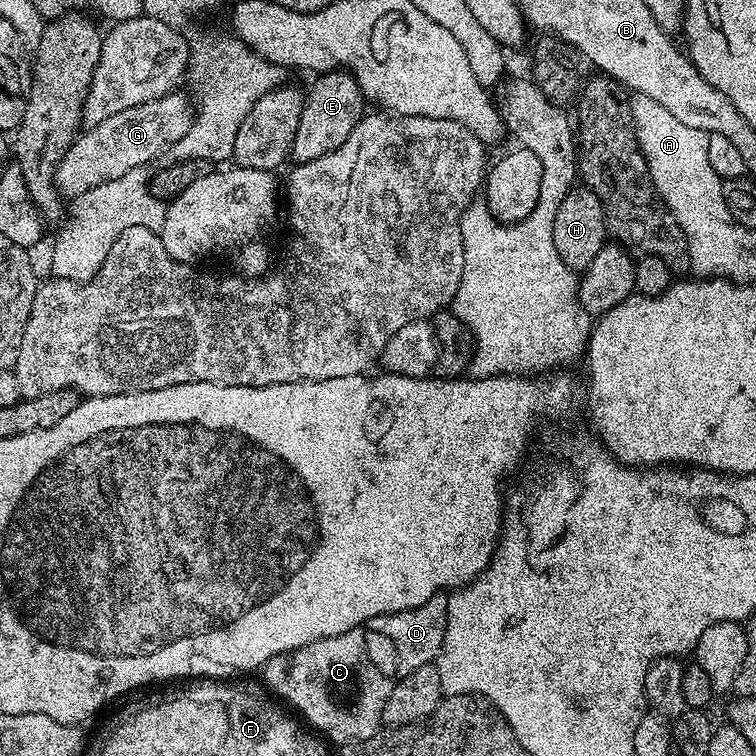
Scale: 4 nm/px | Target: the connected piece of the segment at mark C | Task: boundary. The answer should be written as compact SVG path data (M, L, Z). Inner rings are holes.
M359 627L346 630L346 634L334 634L334 638L310 642L310 646L293 652L278 654L264 663L263 683L289 709L297 708L305 725L313 724L308 726L321 737L329 736L336 746L370 738L381 731L382 710L386 698L390 698L393 681L372 661L367 638L365 629Z

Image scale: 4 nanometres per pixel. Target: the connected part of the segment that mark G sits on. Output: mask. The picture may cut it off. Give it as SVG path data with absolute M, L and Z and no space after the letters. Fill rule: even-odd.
M173 90L158 98L154 102L142 102L142 106L130 106L130 110L121 110L106 122L85 127L72 141L66 150L63 160L56 168L56 189L65 198L75 198L86 194L86 190L94 190L94 186L102 186L102 182L110 182L122 178L122 174L130 174L130 170L151 165L151 160L159 158L163 152L167 153L190 130L194 115L194 104L180 93Z

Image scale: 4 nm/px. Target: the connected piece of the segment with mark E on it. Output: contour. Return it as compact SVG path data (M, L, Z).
M325 72L313 80L316 81L313 82L312 89L307 89L302 118L298 122L298 131L294 133L291 159L296 164L322 158L322 154L330 154L330 150L338 150L338 146L342 146L342 142L350 138L350 130L358 126L361 116L366 112L364 95L351 72Z

